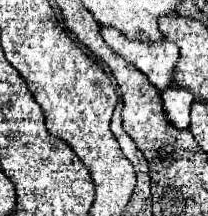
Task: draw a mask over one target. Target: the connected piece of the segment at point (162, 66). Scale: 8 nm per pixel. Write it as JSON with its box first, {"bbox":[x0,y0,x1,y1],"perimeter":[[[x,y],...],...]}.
{"bbox":[102,28,180,92],"perimeter":[[[102,28],[102,38],[116,54],[120,54],[134,68],[138,68],[156,90],[166,92],[170,88],[176,64],[180,60],[180,50],[176,44],[168,40],[160,44],[128,42],[122,38],[120,32],[112,28]]]}

